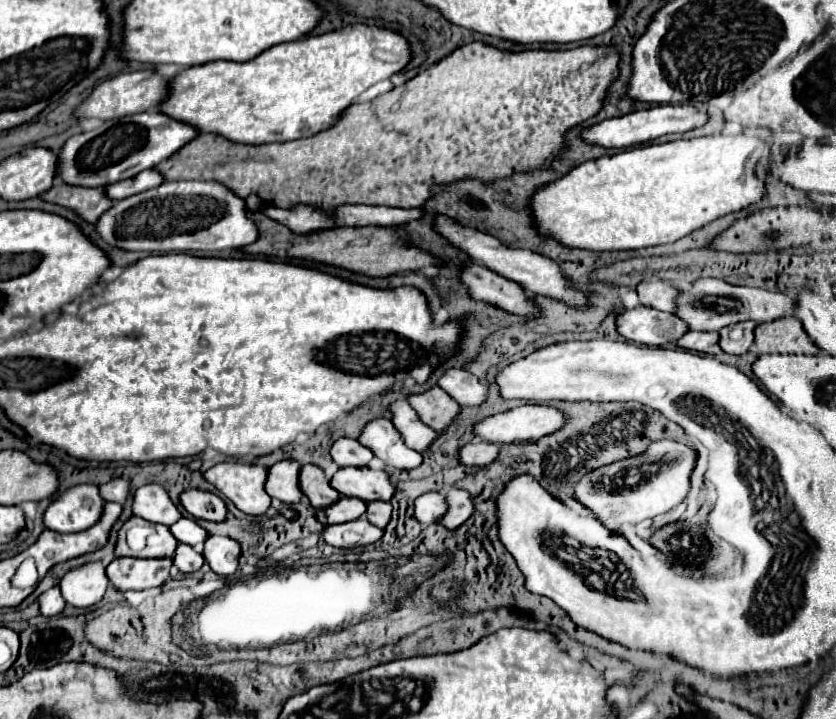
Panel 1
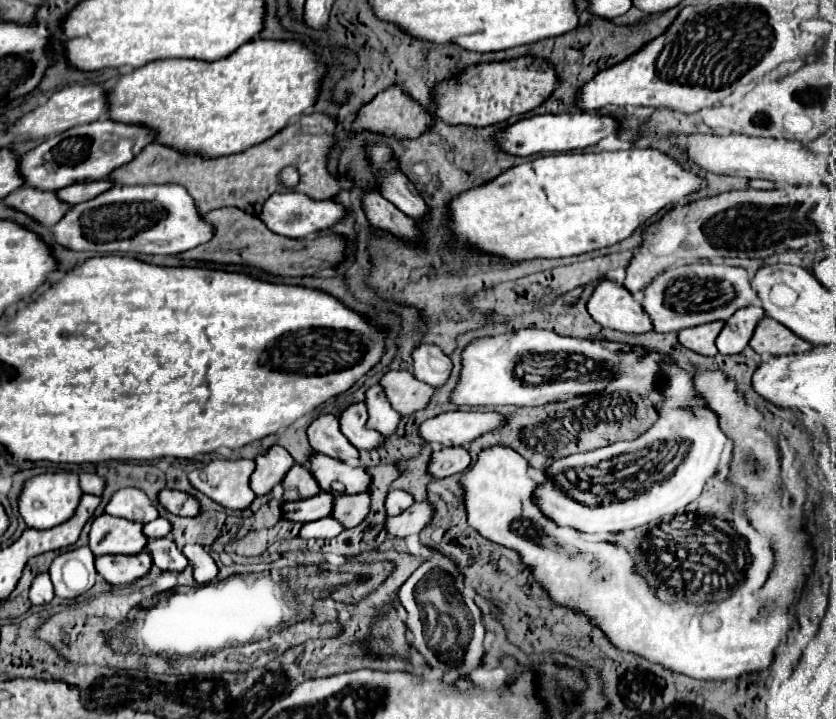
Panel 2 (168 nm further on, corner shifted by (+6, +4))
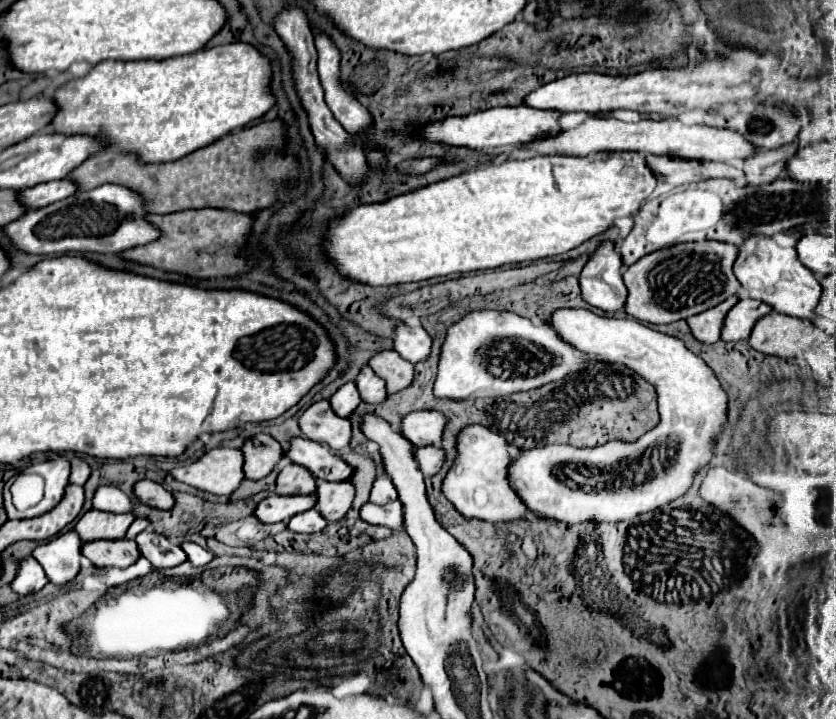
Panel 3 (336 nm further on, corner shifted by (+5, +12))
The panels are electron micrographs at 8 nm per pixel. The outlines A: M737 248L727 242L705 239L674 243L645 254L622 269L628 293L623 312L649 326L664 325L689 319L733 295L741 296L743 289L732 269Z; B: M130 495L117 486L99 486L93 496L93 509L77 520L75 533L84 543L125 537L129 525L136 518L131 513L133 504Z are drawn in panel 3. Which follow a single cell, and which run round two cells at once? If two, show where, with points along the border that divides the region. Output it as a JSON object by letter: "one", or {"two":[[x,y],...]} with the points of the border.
{"A":"one","B":{"two":[[93,509],[111,512],[128,511],[130,513]]}}

